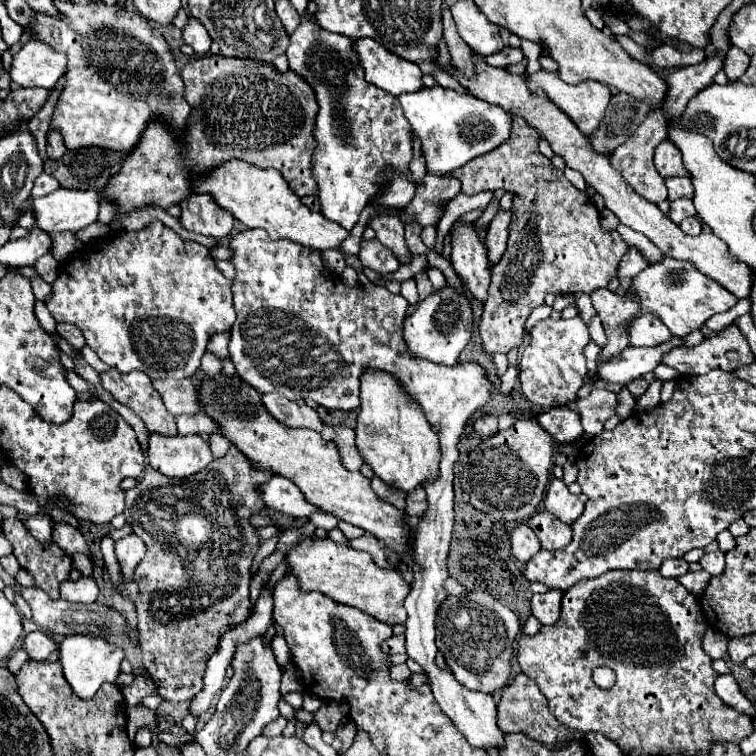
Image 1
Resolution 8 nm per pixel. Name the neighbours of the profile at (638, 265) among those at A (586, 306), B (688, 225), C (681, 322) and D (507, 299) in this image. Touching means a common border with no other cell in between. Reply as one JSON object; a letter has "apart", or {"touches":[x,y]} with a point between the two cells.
{"A":"apart","B":"apart","C":{"touches":[639,273]},"D":{"touches":[619,261]}}

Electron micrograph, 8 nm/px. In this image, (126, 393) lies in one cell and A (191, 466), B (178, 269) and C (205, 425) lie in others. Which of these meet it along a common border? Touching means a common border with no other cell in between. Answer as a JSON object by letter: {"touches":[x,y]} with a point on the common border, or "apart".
{"A":{"touches":[164,434]},"B":{"touches":[131,370]},"C":{"touches":[176,425]}}

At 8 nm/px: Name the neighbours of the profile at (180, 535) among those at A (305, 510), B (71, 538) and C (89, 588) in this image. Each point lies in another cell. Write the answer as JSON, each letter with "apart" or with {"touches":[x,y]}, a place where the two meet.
{"A":{"touches":[258,493]},"B":"apart","C":"apart"}

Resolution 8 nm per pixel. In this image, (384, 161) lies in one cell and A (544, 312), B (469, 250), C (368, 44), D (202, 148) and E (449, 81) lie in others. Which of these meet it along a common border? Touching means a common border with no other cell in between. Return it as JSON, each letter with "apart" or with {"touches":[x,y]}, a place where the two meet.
{"A":"apart","B":"apart","C":{"touches":[365,76]},"D":{"touches":[313,126]},"E":"apart"}

